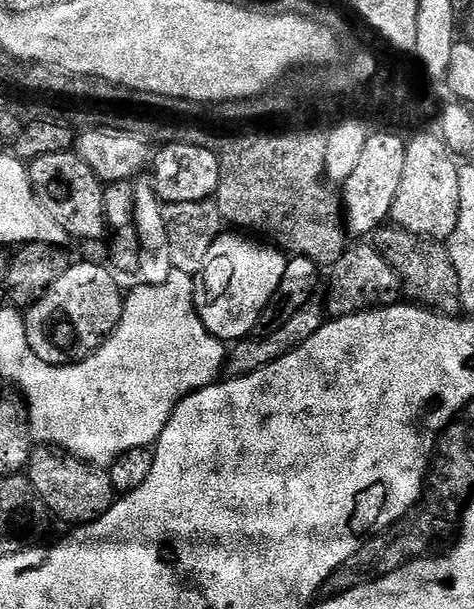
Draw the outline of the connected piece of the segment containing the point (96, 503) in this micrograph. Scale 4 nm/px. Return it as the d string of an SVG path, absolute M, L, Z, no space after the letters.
M48 445L34 446L33 452L29 455L27 478L37 496L45 502L45 510L50 516L57 518L58 515L63 522L73 523L69 525L84 525L95 521L103 517L103 513L107 513L107 509L111 509L115 502L115 492L108 470L85 463L82 459L77 459L65 451Z

